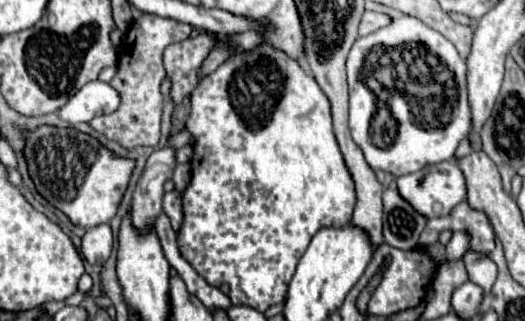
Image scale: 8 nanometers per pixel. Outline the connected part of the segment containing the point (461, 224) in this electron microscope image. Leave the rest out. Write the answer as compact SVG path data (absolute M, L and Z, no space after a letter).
M465 200L459 202L445 218L431 218L425 232L465 232L469 236L469 250L489 256L495 248L495 230L485 212L473 210Z

